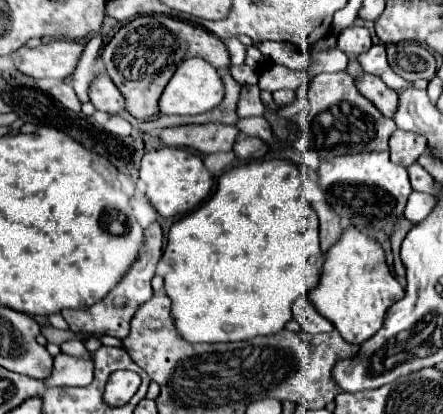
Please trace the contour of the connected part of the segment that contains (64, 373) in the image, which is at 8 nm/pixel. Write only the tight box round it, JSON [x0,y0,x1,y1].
[45,354,93,386]

